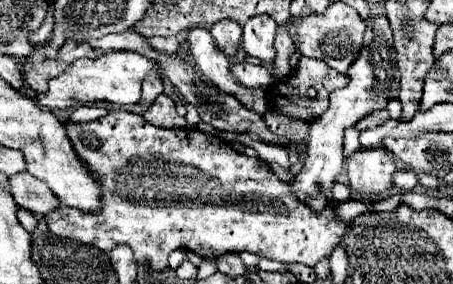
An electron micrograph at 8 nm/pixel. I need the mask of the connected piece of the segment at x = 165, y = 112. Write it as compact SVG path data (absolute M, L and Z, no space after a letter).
M161 94L145 112L143 112L143 118L153 124L153 126L159 126L159 128L183 128L185 126L185 118L177 114L175 110L175 102Z

